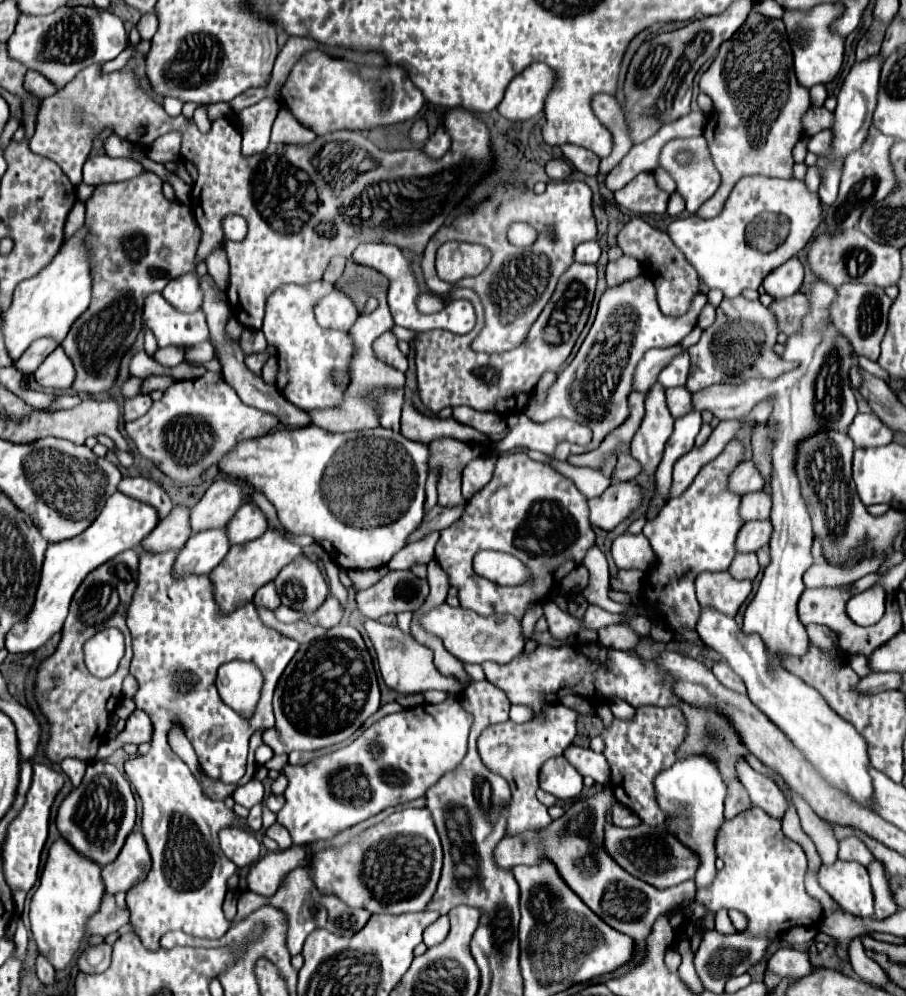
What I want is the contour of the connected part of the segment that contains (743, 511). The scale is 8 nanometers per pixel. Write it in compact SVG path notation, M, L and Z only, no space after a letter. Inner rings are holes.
M757 491L741 497L739 505L739 515L743 521L753 521L753 519L769 519L771 513L771 497Z

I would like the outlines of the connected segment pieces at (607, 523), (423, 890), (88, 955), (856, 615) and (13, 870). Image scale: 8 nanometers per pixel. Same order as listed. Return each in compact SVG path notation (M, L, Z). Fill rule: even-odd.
M613 481L601 497L589 501L591 525L611 531L623 523L643 501L645 489L635 481Z
M405 809L369 827L347 845L319 853L313 861L315 881L321 893L337 893L349 907L401 915L423 911L431 901L439 881L443 853L429 809Z
M101 943L101 945L87 947L79 955L77 965L79 965L79 971L83 973L101 973L109 967L109 961L111 961L111 945Z
M875 583L873 587L865 589L863 593L857 593L847 603L847 613L857 625L873 625L877 623L885 613L885 589L883 585Z
M33 765L33 781L27 791L27 799L19 815L11 821L7 829L7 839L3 845L3 871L11 891L29 891L37 881L39 871L39 857L43 845L47 841L47 825L49 825L49 811L57 791L63 787L63 779L57 771L47 765Z

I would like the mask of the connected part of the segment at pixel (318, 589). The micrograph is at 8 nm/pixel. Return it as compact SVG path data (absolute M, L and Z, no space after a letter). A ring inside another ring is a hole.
M299 555L295 561L283 567L273 583L283 605L305 611L305 615L313 613L329 593L323 573L315 561L305 555Z

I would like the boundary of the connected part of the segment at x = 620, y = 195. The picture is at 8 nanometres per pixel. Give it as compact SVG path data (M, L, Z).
M653 171L639 173L623 189L615 191L615 203L619 208L636 215L666 214L667 199L669 195L657 187Z

